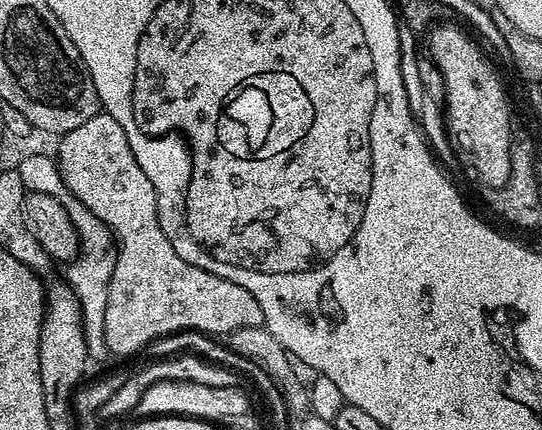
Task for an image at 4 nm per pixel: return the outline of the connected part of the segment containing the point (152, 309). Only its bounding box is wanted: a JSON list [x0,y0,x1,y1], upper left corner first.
[56,110,264,356]

